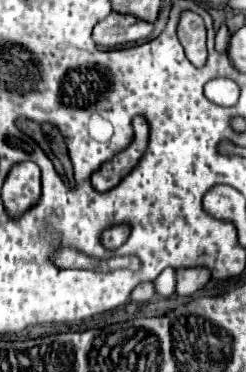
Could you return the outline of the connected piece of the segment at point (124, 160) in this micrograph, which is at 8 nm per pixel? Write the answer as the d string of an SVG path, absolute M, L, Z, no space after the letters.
M136 116L132 122L132 128L134 128L134 138L132 138L130 146L124 152L116 154L112 160L104 162L92 174L90 182L92 182L92 188L96 192L112 190L136 166L140 156L146 152L146 146L148 146L148 124L146 124L146 120Z

